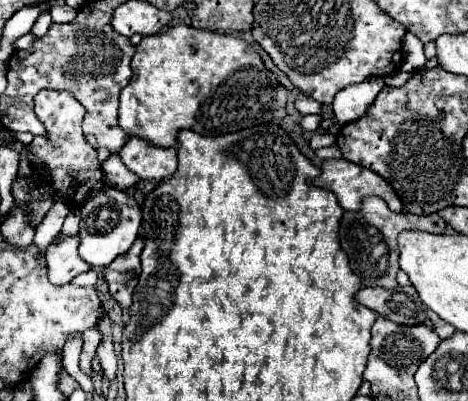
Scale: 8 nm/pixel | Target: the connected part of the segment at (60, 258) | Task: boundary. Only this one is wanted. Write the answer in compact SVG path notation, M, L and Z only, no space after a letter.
M68 237L60 243L52 243L46 251L46 267L50 283L70 283L72 277L90 269L78 255L78 237Z

